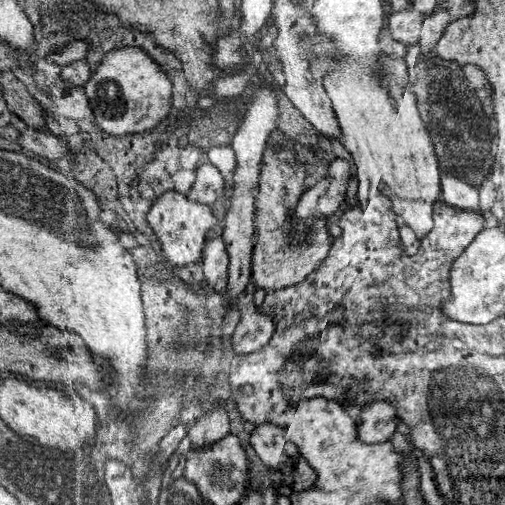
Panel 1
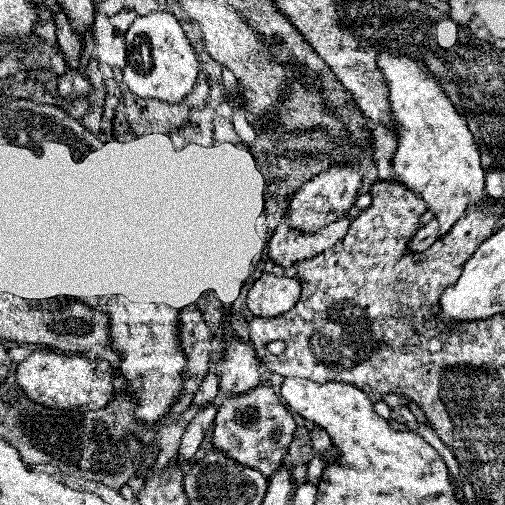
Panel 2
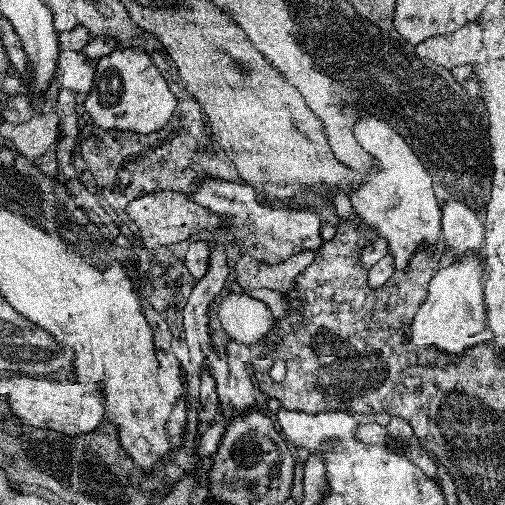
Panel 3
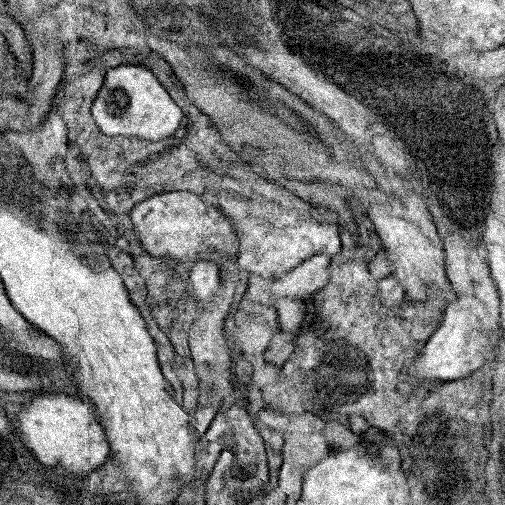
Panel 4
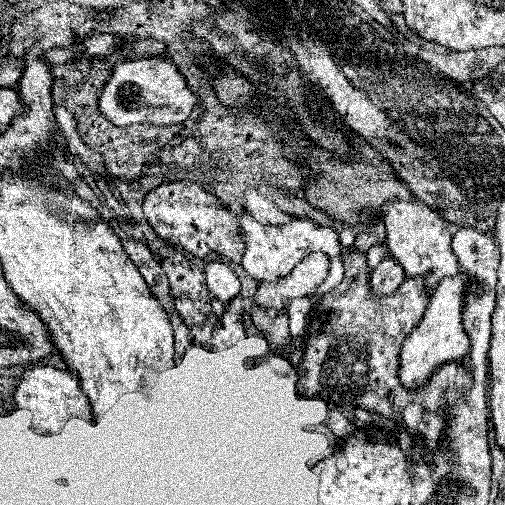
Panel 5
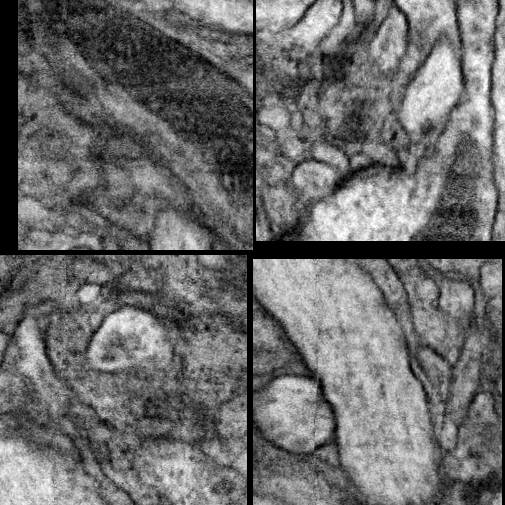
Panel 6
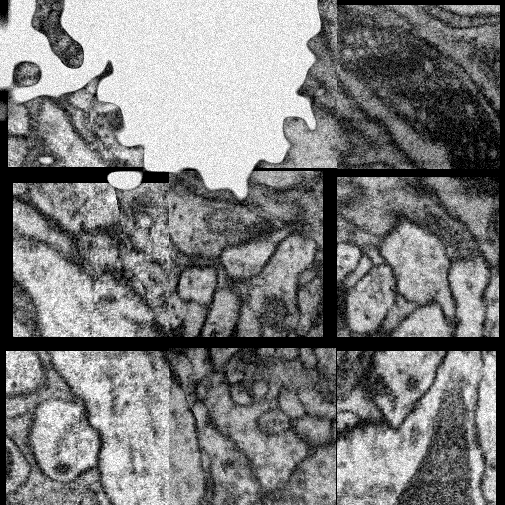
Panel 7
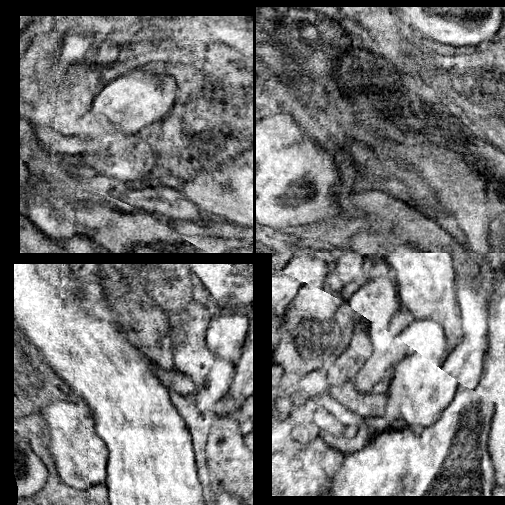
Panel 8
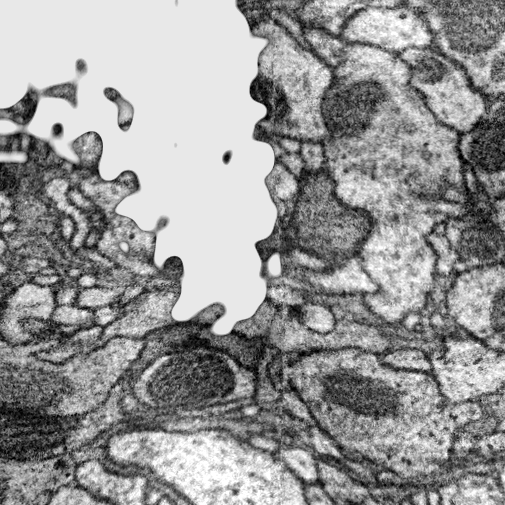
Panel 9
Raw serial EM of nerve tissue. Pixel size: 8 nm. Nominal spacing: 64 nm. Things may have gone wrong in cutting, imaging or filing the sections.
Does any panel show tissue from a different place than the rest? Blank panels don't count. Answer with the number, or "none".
9

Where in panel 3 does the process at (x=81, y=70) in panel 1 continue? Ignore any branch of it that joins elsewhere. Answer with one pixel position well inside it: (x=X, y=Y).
(x=98, y=48)

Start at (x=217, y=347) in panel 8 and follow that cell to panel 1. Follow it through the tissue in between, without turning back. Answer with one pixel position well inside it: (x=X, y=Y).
(x=216, y=265)

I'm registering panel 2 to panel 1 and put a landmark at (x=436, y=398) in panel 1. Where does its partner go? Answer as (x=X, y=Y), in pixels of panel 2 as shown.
(x=450, y=397)

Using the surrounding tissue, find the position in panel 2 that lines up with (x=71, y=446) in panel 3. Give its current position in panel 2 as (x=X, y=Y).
(x=81, y=425)

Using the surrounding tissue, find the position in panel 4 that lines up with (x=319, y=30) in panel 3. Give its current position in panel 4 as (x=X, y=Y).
(x=316, y=40)

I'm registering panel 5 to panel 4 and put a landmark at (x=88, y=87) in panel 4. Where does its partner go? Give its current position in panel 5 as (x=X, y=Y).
(x=90, y=82)

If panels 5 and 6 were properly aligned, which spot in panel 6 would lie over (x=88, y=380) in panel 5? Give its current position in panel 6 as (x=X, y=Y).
(x=330, y=386)

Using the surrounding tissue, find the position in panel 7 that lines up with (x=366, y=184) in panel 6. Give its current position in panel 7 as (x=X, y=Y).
(x=351, y=445)

